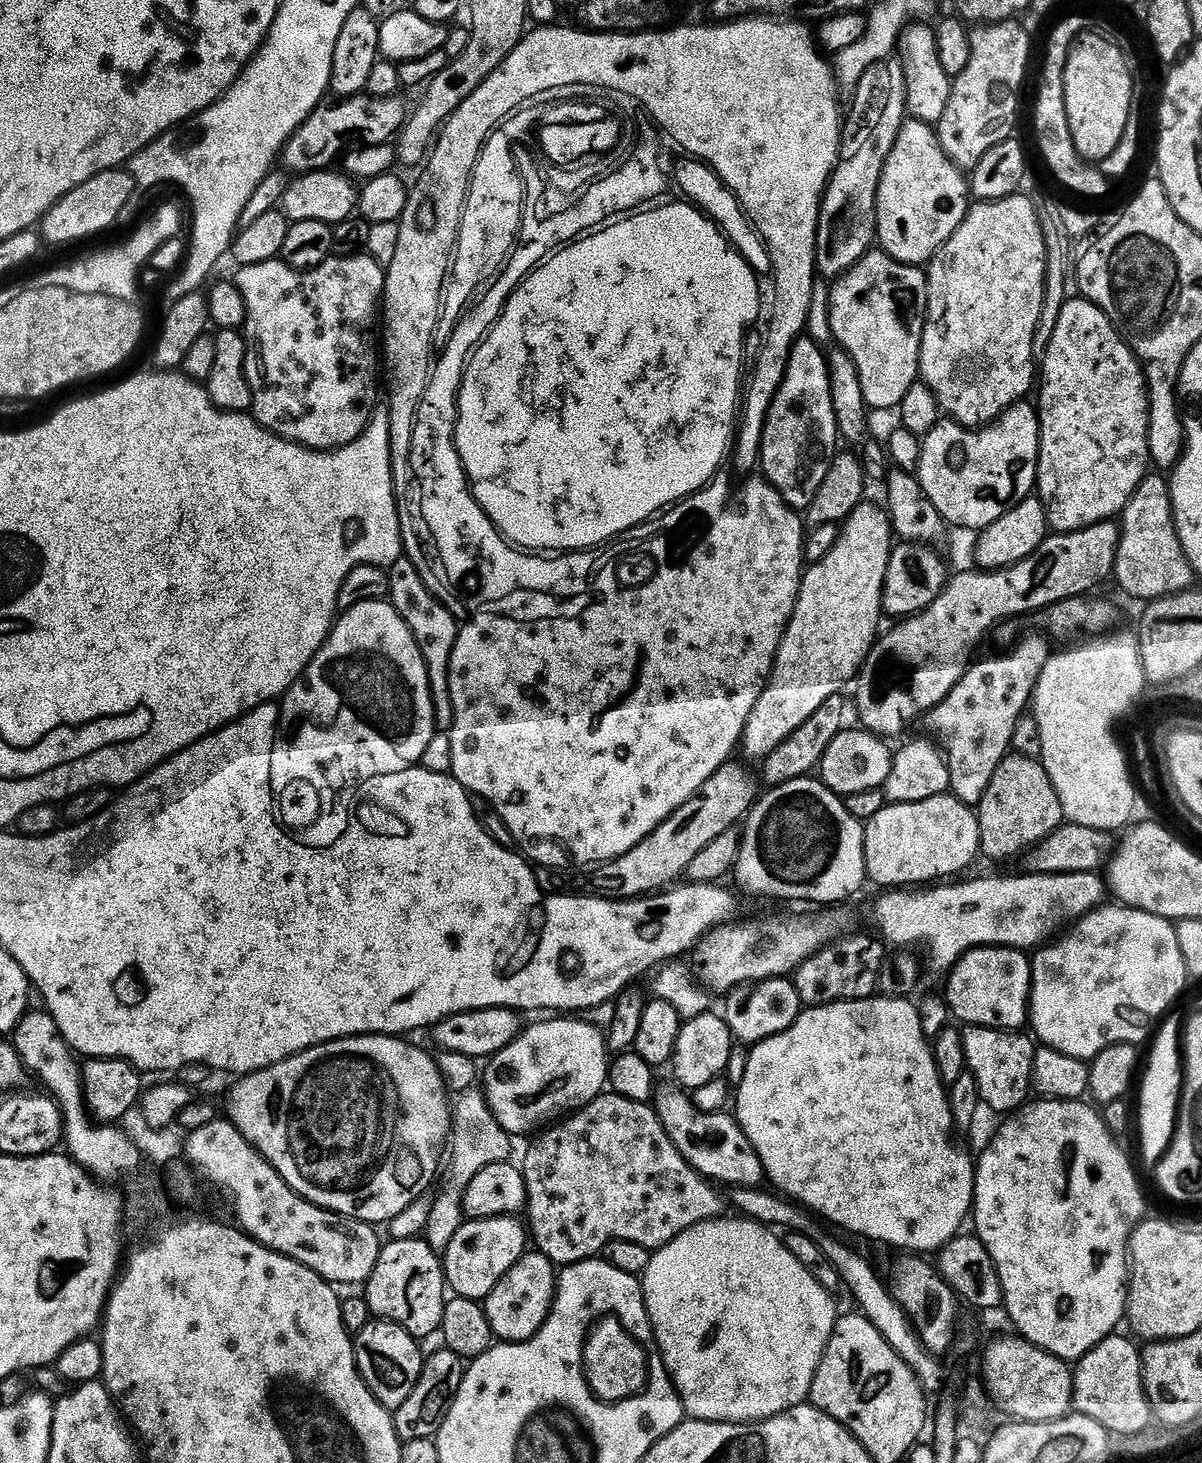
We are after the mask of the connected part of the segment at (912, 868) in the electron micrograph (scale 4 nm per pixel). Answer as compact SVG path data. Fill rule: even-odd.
M951 794L931 796L913 804L889 803L874 818L864 824L864 853L866 870L871 883L881 884L884 890L900 890L905 886L928 886L933 882L944 882L964 872L980 851L980 817L969 805Z

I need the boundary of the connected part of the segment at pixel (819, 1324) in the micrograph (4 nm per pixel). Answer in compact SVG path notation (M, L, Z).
M747 1218L728 1219L707 1220L698 1226L690 1226L690 1230L678 1234L678 1238L674 1238L666 1246L655 1249L650 1258L650 1266L646 1266L642 1277L644 1301L656 1335L656 1345L659 1346L666 1370L680 1393L685 1413L693 1420L709 1420L719 1424L755 1424L757 1420L769 1420L772 1416L789 1412L811 1397L818 1366L836 1329L838 1311L836 1312L836 1304L832 1301L835 1300L833 1293L826 1291L813 1278L810 1270L806 1270L806 1266L802 1266L802 1262L798 1262L798 1258L790 1254L787 1243L783 1239L779 1240L771 1227Z

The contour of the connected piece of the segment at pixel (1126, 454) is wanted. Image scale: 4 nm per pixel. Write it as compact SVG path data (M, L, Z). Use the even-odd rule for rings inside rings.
M1075 298L1068 300L1060 308L1056 316L1056 325L1052 328L1052 337L1048 340L1048 349L1042 352L1042 371L1038 376L1038 392L1040 388L1040 461L1036 471L1035 491L1038 498L1044 504L1048 515L1048 527L1053 533L1068 533L1081 531L1092 524L1102 523L1104 520L1112 520L1119 517L1130 498L1138 490L1138 486L1144 481L1150 472L1150 457L1148 455L1148 381L1144 379L1144 367L1140 360L1132 352L1128 341L1120 335L1112 319L1098 306L1094 306L1089 300Z

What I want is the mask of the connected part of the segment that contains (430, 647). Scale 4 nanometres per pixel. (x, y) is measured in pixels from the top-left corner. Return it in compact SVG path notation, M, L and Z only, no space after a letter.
M401 558L387 569L388 596L390 603L398 610L398 614L410 626L410 634L418 642L418 650L422 650L422 658L426 662L428 681L432 691L432 705L436 715L436 727L448 730L452 727L452 699L450 698L450 658L454 654L456 639L460 633L460 624L450 614L450 610L426 586L422 574L414 566L414 562Z

